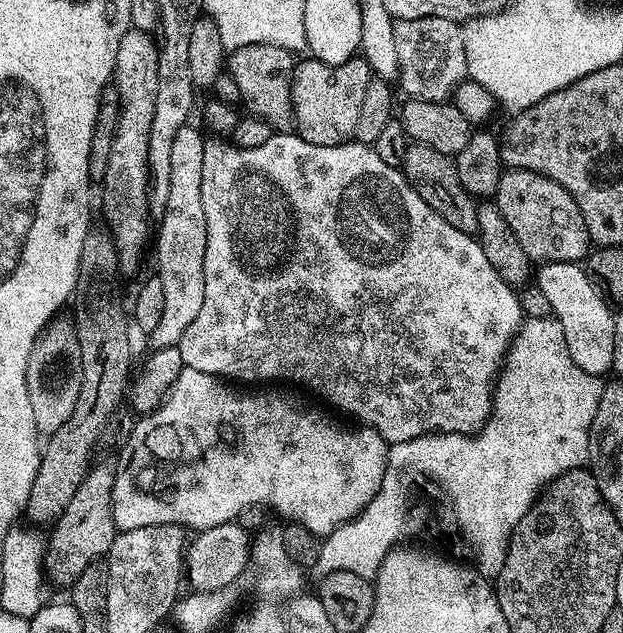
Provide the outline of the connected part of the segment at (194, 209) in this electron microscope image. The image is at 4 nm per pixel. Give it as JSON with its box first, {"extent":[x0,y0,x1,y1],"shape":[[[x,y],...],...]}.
{"extent":[146,124,206,350],"shape":[[[189,124],[178,128],[174,136],[170,152],[170,192],[166,196],[166,204],[162,207],[164,219],[158,222],[158,229],[154,234],[154,250],[156,246],[155,277],[162,280],[162,289],[166,299],[166,309],[154,332],[146,336],[146,342],[156,350],[179,343],[182,332],[190,328],[190,323],[198,317],[202,308],[202,296],[206,296],[206,280],[204,279],[204,261],[206,260],[206,211],[202,208],[202,152],[204,151],[205,135]]]}

